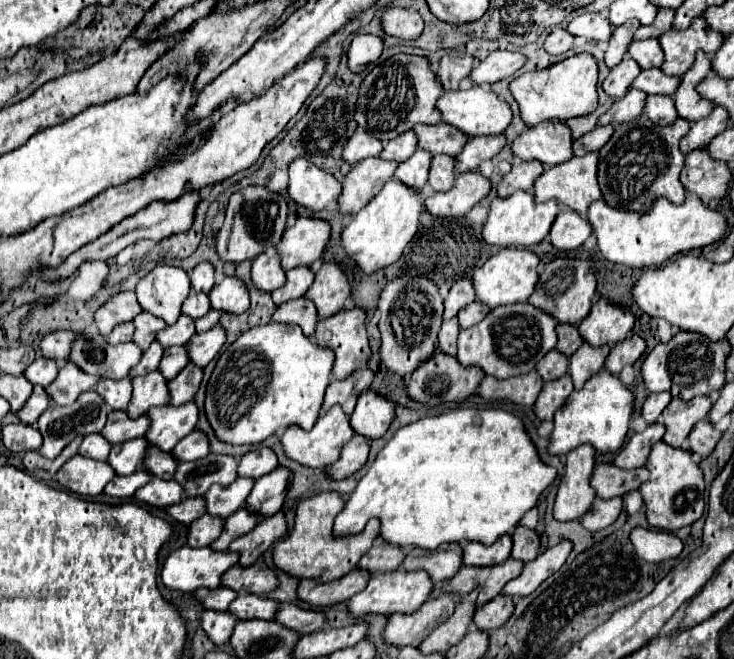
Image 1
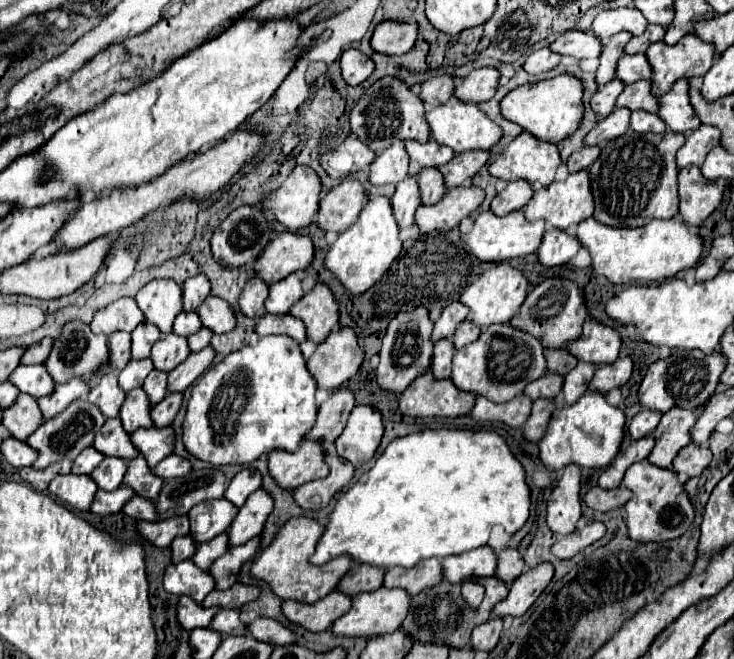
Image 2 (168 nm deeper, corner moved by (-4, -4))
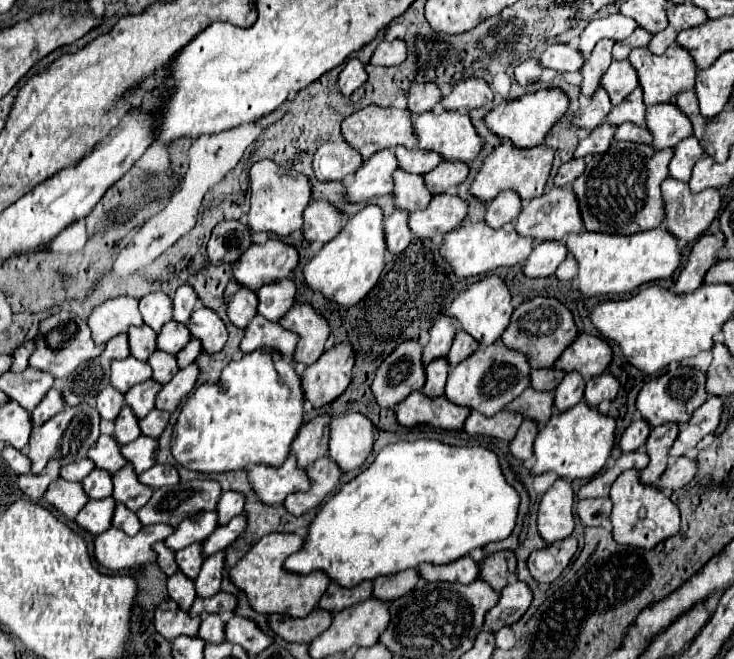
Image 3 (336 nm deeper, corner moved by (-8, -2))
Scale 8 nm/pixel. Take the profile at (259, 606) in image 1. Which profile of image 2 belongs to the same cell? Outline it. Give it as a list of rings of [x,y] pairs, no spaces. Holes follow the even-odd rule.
[[[219,610],[211,622],[213,630],[223,632],[225,636],[247,636],[249,628],[241,620],[241,610]]]

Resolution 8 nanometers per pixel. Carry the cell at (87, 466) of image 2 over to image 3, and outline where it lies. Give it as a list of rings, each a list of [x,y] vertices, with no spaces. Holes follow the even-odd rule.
[[[89,458],[79,460],[77,464],[67,464],[61,468],[61,478],[69,480],[69,482],[81,482],[85,476],[89,476],[89,472],[93,470],[93,464],[89,464]]]

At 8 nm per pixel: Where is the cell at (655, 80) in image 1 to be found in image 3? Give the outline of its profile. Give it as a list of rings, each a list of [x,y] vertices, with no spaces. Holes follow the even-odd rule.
[[[641,88],[633,90],[617,108],[611,108],[605,122],[611,126],[619,126],[621,122],[633,122],[635,126],[645,126],[645,104],[641,100]]]

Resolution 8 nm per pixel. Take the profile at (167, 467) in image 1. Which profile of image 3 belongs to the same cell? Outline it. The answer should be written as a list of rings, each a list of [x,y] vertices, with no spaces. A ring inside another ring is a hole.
[[[125,464],[111,478],[113,478],[113,494],[111,496],[117,502],[125,504],[133,512],[137,512],[137,508],[141,508],[149,500],[149,496],[153,494],[151,488],[145,488],[137,480],[137,474],[133,472],[133,468],[129,468],[129,464]]]

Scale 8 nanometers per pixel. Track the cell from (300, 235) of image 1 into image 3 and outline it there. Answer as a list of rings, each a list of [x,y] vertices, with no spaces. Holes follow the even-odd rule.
[[[269,238],[263,246],[249,246],[233,264],[233,278],[249,290],[257,290],[263,284],[273,284],[287,278],[297,266],[297,250],[275,238]]]

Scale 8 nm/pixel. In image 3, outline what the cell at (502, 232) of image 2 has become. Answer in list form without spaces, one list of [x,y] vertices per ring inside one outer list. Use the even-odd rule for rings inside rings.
[[[479,222],[479,224],[461,224],[453,232],[445,234],[439,254],[451,266],[451,272],[457,278],[471,278],[501,266],[515,266],[519,262],[525,262],[531,250],[533,250],[533,240],[525,240],[525,236],[517,236],[517,232],[513,232],[513,224],[505,224],[493,230],[485,222]]]

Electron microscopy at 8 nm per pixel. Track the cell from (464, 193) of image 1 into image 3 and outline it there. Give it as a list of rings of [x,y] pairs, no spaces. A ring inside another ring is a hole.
[[[437,194],[431,198],[425,210],[417,210],[409,214],[409,228],[411,232],[425,240],[439,234],[447,234],[461,224],[467,214],[467,202],[459,196]]]

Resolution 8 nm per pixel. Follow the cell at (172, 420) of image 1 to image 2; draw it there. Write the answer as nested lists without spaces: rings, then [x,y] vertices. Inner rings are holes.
[[[171,426],[141,428],[141,430],[135,430],[131,436],[133,436],[133,444],[147,458],[149,468],[155,468],[163,458],[173,454],[175,432],[173,432]]]

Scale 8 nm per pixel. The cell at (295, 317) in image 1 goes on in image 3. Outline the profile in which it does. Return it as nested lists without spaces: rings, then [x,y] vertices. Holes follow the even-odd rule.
[[[255,316],[245,328],[245,338],[239,344],[239,350],[249,354],[257,348],[267,348],[279,352],[285,358],[291,358],[295,344],[297,336],[293,336],[293,332],[285,332],[277,322],[269,322],[263,316]]]

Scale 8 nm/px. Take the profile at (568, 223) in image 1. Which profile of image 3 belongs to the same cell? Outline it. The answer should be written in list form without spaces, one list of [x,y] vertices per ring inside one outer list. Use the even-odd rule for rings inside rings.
[[[541,242],[535,244],[531,256],[523,264],[523,274],[527,278],[545,278],[555,274],[557,266],[565,260],[565,244],[563,242]]]

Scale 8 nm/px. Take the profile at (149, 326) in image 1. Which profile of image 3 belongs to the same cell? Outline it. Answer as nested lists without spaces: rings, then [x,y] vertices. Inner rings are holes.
[[[133,326],[127,330],[129,336],[129,350],[131,356],[135,356],[137,360],[147,360],[155,348],[153,348],[153,340],[155,340],[155,332],[149,326]]]

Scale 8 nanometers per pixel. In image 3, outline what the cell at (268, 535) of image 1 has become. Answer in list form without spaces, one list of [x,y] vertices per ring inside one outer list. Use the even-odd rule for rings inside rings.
[[[225,552],[213,554],[203,560],[201,572],[195,578],[195,592],[201,598],[209,598],[219,592],[221,584],[221,572],[223,572],[223,562],[225,562]]]

